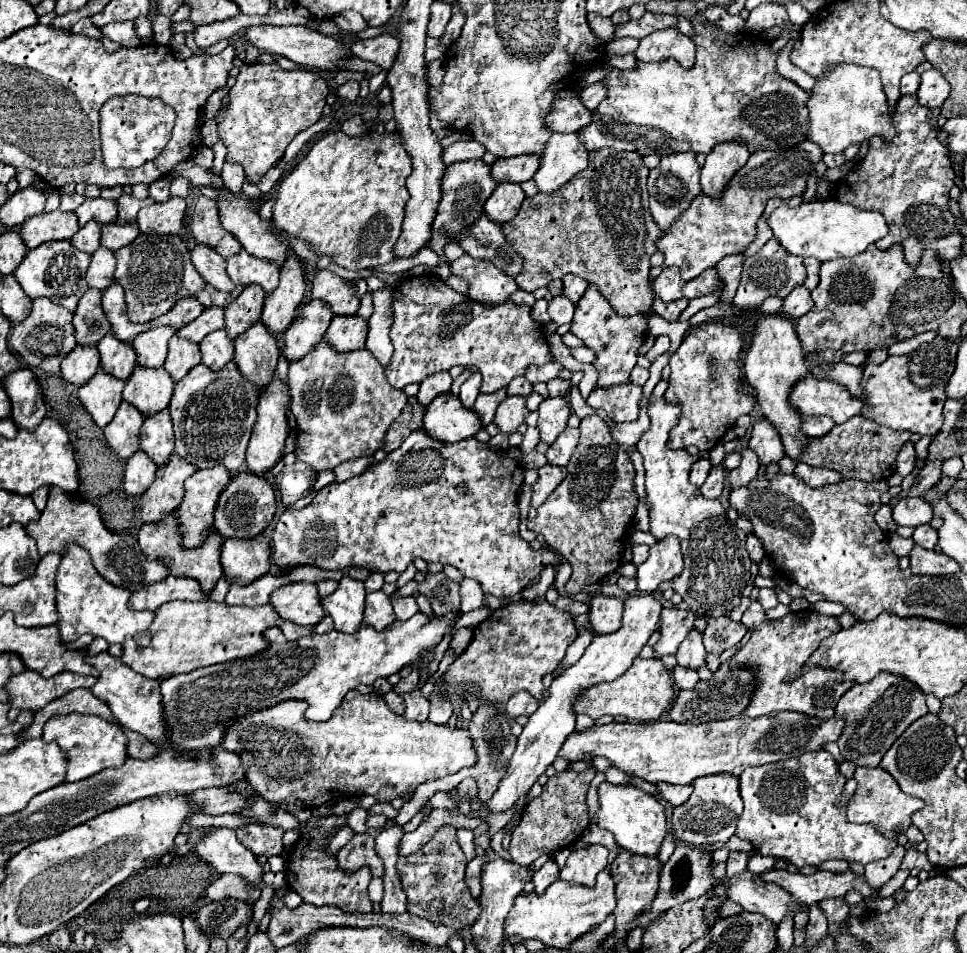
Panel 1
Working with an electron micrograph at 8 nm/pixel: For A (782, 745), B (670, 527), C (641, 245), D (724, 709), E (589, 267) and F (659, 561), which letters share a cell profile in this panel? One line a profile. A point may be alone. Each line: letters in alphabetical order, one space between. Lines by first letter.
A
B
C E
D
F

